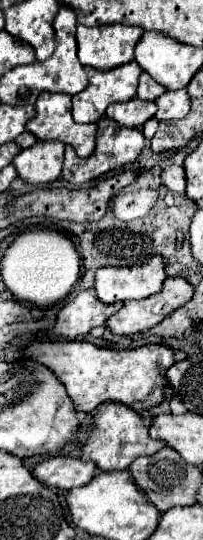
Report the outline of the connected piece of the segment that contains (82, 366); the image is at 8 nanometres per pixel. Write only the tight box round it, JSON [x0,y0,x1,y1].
[24,341,174,413]

